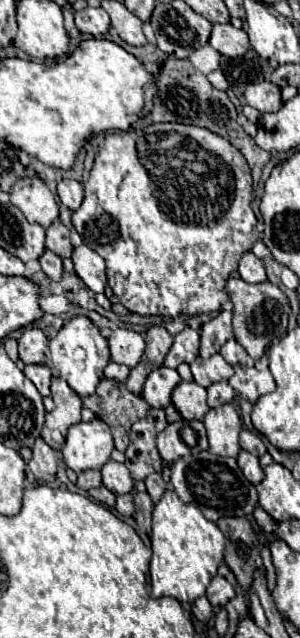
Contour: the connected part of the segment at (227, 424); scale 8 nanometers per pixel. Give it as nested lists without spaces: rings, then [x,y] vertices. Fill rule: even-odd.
[[[226,403],[222,407],[210,409],[204,417],[204,425],[208,429],[210,453],[220,457],[236,457],[240,453],[238,435],[242,431],[242,421],[234,409],[234,405]]]

